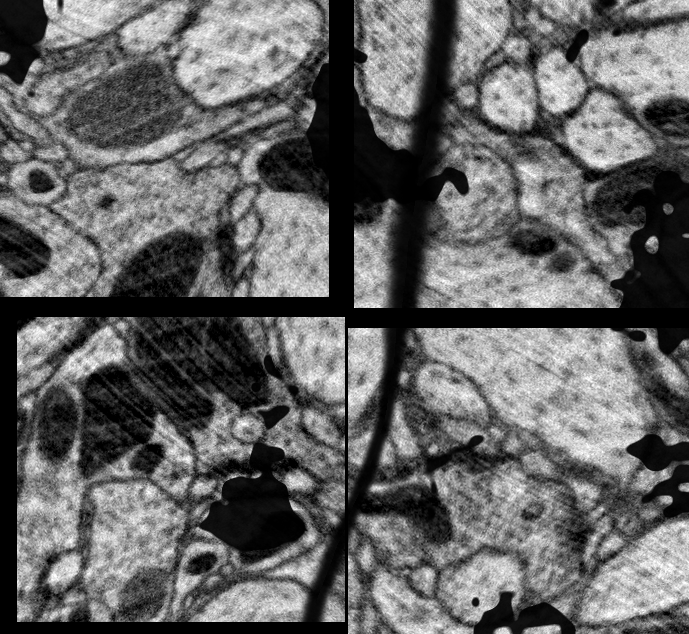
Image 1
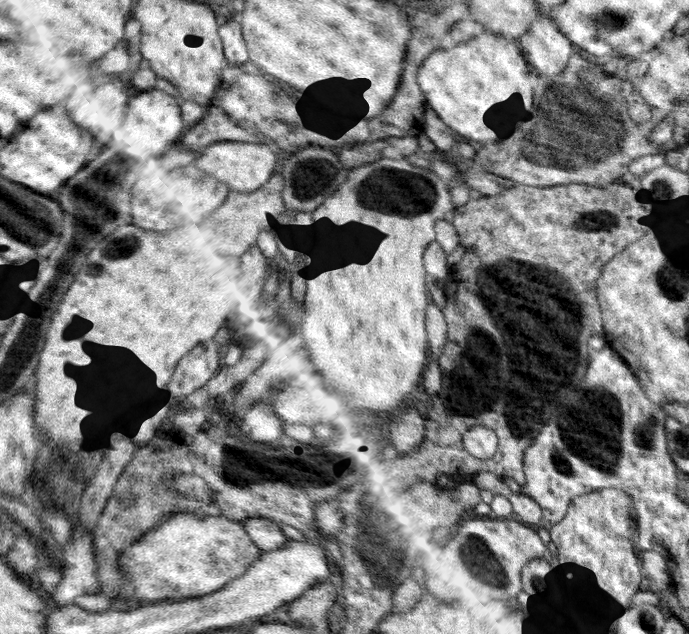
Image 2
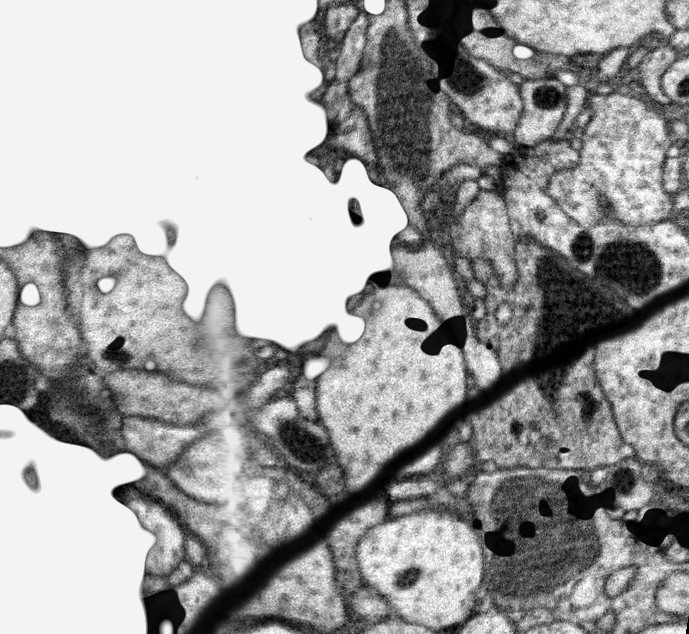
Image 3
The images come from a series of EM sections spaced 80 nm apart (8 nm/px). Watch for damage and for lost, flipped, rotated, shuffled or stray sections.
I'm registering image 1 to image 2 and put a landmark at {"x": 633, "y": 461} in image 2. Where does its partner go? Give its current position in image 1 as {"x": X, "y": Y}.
{"x": 72, "y": 449}

